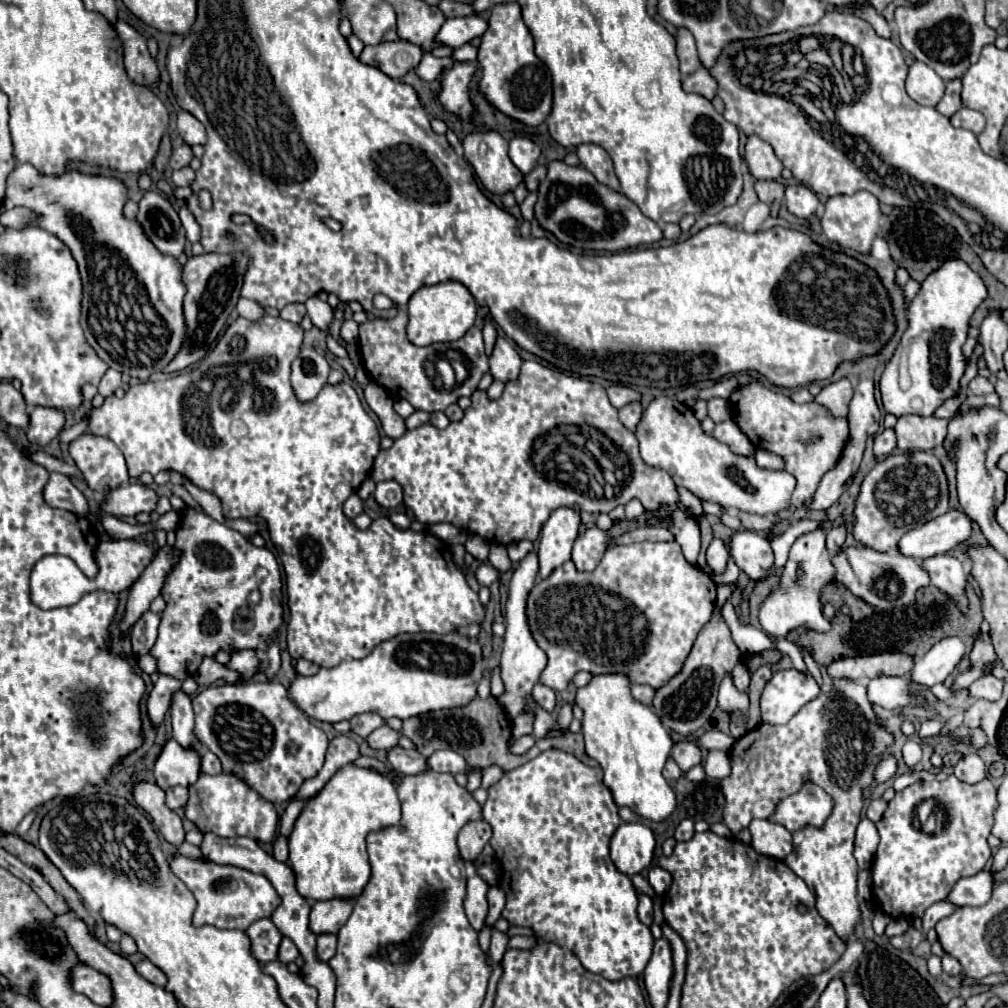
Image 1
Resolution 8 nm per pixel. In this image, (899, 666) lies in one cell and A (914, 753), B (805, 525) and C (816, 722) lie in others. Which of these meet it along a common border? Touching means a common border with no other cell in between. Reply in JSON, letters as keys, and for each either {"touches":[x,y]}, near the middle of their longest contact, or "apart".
{"A":"apart","B":"apart","C":{"touches":[847,679]}}

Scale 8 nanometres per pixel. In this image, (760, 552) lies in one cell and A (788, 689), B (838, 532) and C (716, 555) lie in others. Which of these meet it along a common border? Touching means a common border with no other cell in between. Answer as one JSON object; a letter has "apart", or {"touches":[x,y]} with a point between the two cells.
{"A":"apart","B":"apart","C":{"touches":[728,549]}}

